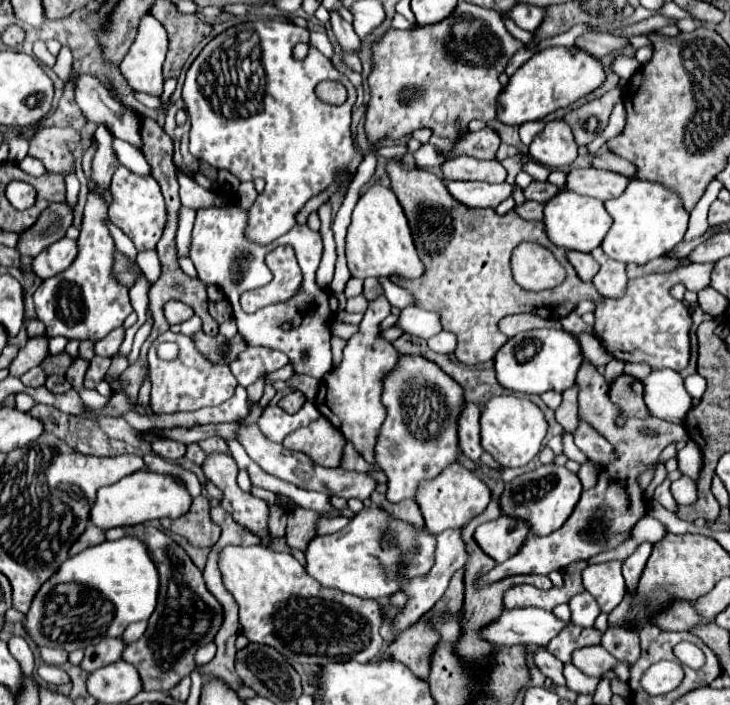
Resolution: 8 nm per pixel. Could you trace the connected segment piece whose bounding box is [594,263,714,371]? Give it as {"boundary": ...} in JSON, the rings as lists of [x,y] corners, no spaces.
{"boundary":[[[712,263],[684,265],[670,273],[654,273],[638,279],[630,279],[626,295],[622,299],[604,299],[596,303],[594,335],[604,349],[620,361],[648,363],[652,369],[670,367],[682,371],[690,359],[690,313],[682,301],[670,295],[676,283],[682,283],[690,291],[700,291],[710,285]]]}

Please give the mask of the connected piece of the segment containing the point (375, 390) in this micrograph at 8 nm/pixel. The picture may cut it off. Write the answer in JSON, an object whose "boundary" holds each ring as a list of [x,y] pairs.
{"boundary":[[[386,295],[376,297],[370,301],[364,319],[360,323],[360,331],[348,341],[344,347],[344,359],[340,367],[332,369],[328,375],[324,375],[320,383],[320,391],[316,397],[318,411],[336,427],[342,431],[346,439],[354,443],[354,447],[362,453],[362,457],[374,465],[374,443],[380,425],[384,423],[386,409],[380,403],[382,393],[382,377],[396,365],[398,351],[384,339],[378,337],[378,325],[382,319],[390,315],[390,301]]]}

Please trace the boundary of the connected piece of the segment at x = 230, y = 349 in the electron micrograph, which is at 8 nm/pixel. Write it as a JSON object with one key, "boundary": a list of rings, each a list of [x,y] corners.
{"boundary":[[[196,333],[194,335],[196,345],[206,353],[206,357],[214,363],[230,363],[236,359],[236,355],[242,353],[242,349],[248,349],[248,343],[244,339],[240,339],[240,335],[226,339],[224,335],[206,335],[206,333]]]}

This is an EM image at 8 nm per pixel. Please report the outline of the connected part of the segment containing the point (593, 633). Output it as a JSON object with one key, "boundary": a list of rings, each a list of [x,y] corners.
{"boundary":[[[570,625],[566,627],[560,635],[556,635],[550,643],[548,643],[548,651],[558,657],[562,663],[570,663],[572,661],[572,653],[576,649],[588,647],[588,645],[596,645],[600,643],[600,633],[596,629],[586,629],[586,627],[578,627],[578,625]]]}

